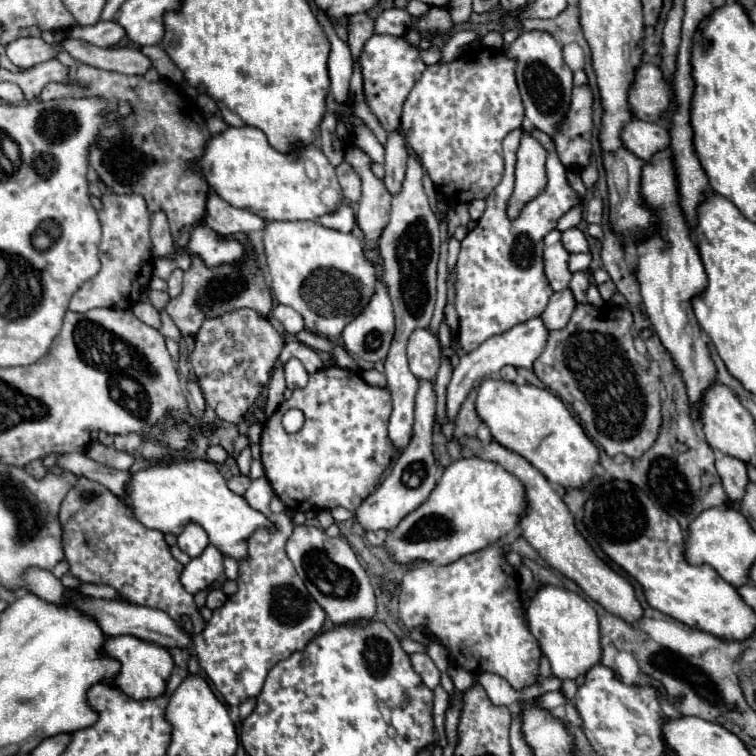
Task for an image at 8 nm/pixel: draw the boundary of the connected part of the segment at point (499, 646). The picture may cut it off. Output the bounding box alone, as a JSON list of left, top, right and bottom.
[400,542,542,690]

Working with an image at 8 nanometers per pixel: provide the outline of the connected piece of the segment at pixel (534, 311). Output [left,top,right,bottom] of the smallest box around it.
[456,128,582,352]

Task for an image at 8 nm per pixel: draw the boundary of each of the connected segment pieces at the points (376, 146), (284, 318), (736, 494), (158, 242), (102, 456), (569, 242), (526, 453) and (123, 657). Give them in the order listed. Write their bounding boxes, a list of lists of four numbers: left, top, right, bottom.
[[354,126,384,162],[272,304,304,334],[716,456,746,500],[150,210,174,258],[86,440,134,470],[562,228,590,254],[476,378,598,488],[102,634,174,700]]

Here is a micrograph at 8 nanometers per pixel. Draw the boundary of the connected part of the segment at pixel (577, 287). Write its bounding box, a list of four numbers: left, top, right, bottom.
[568,272,588,304]

